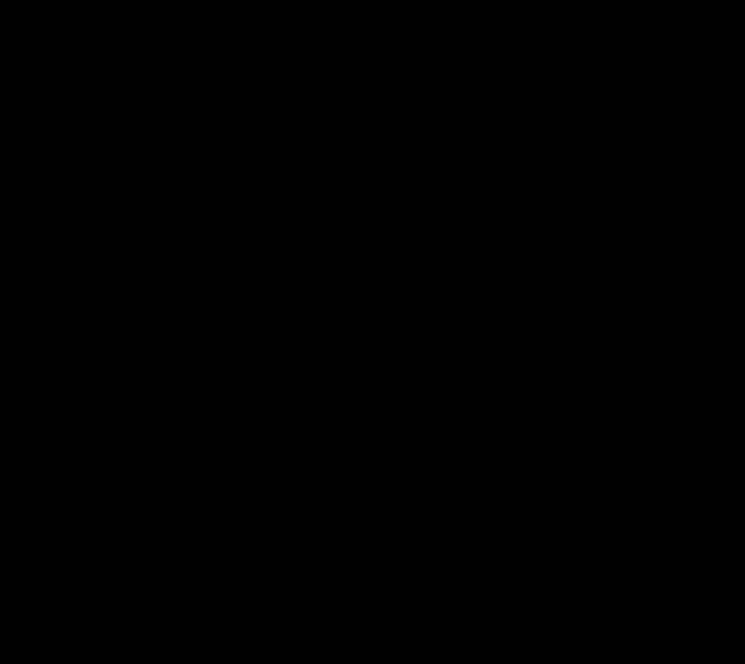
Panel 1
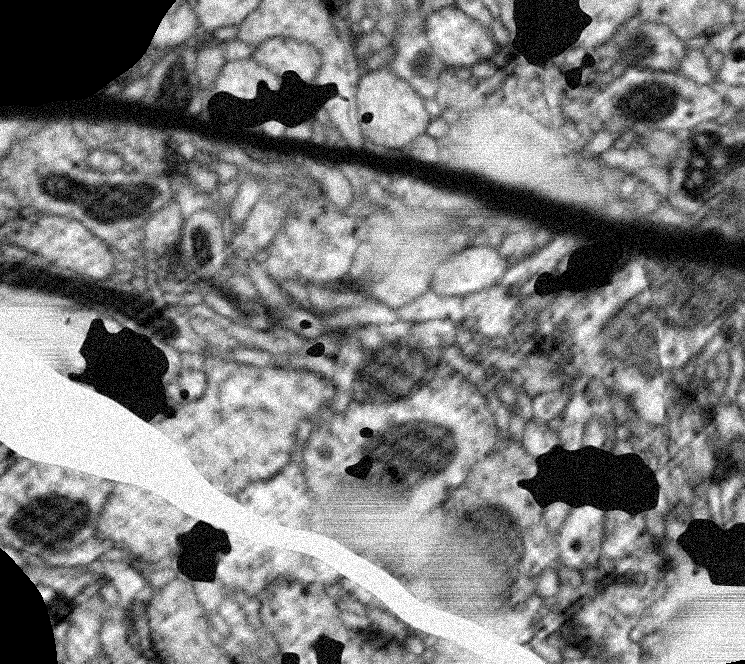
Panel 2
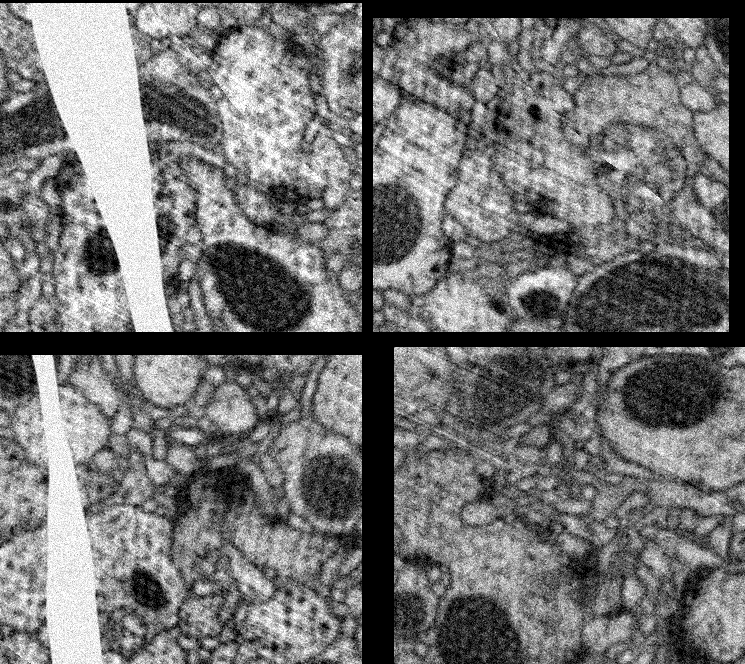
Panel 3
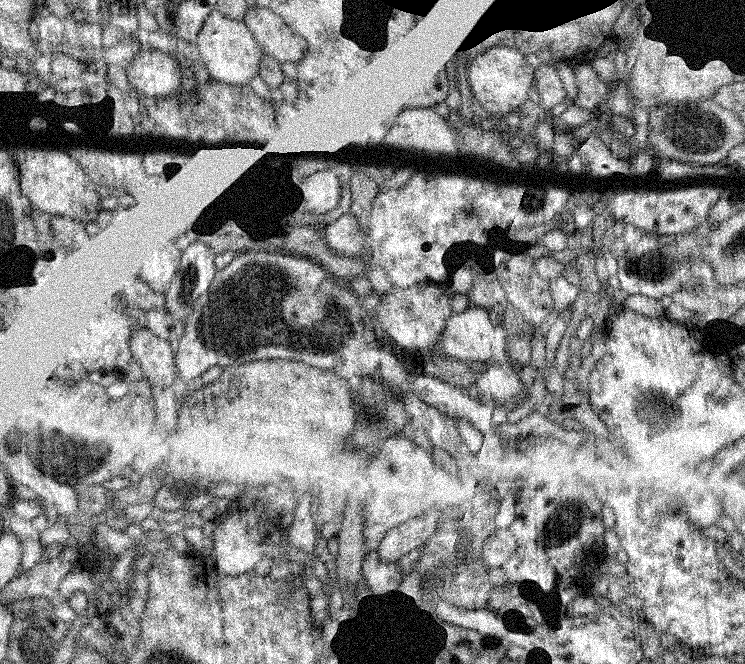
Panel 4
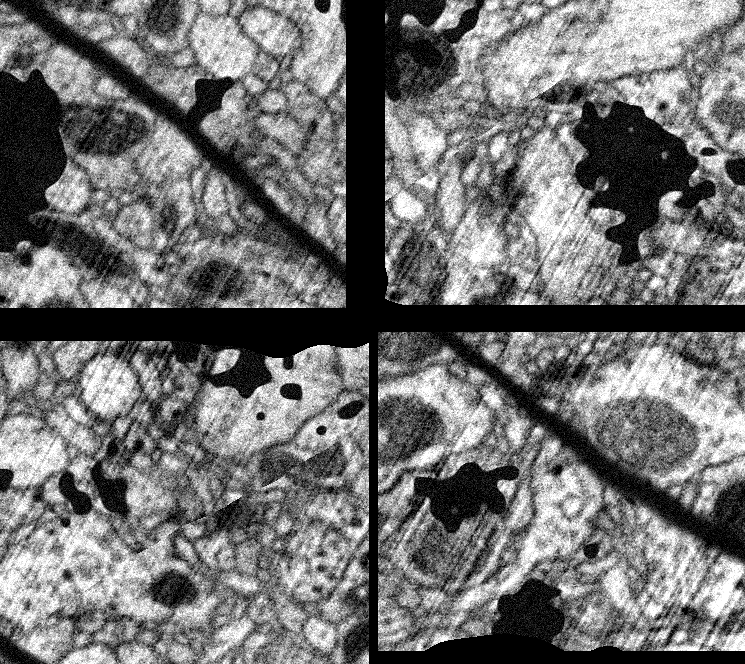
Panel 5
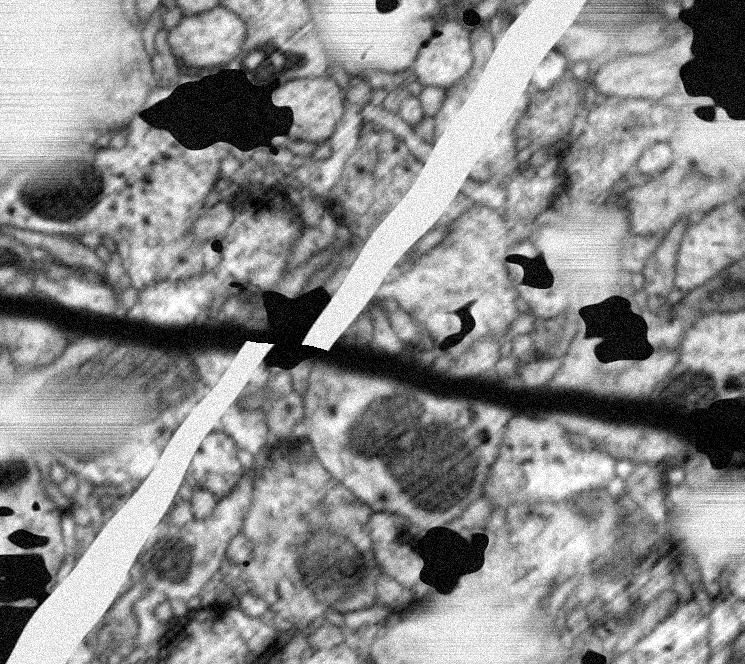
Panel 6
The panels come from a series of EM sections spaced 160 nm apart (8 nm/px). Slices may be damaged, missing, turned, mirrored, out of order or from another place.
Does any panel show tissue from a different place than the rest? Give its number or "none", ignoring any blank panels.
none

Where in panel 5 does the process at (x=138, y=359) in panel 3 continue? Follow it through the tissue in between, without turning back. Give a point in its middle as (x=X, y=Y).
(x=108, y=386)

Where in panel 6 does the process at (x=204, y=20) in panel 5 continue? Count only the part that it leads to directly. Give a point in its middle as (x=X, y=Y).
(x=447, y=55)

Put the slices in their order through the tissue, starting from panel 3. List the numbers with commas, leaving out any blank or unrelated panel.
3, 4, 5, 2, 6

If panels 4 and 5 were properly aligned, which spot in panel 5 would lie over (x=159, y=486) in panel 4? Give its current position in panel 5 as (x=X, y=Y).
(x=510, y=103)

